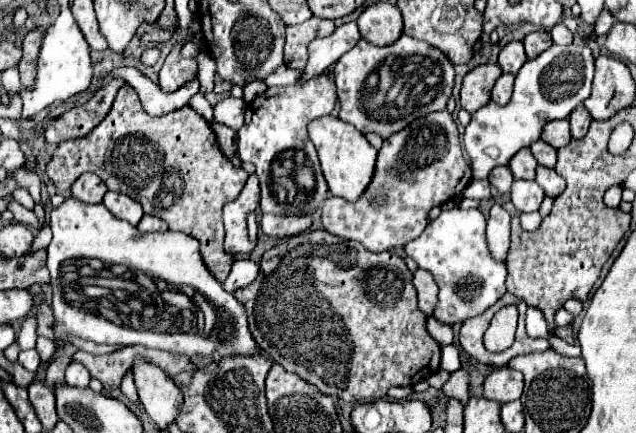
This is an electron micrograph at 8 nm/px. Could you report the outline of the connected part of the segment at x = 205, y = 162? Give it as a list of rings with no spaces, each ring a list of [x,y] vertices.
[[[125,85],[123,89],[119,89],[109,117],[103,119],[101,125],[95,127],[85,137],[59,143],[53,151],[51,161],[47,163],[47,175],[61,193],[67,193],[71,185],[77,181],[77,177],[87,171],[99,175],[111,191],[125,193],[139,201],[147,215],[161,217],[171,231],[181,231],[185,235],[195,237],[201,245],[201,259],[205,261],[209,273],[217,277],[217,281],[227,279],[227,273],[233,265],[233,257],[229,257],[223,249],[225,231],[221,209],[225,203],[235,201],[239,197],[249,175],[241,167],[235,167],[223,155],[211,125],[199,113],[195,113],[191,107],[183,107],[161,117],[151,117],[145,113],[135,89],[131,85]]]

